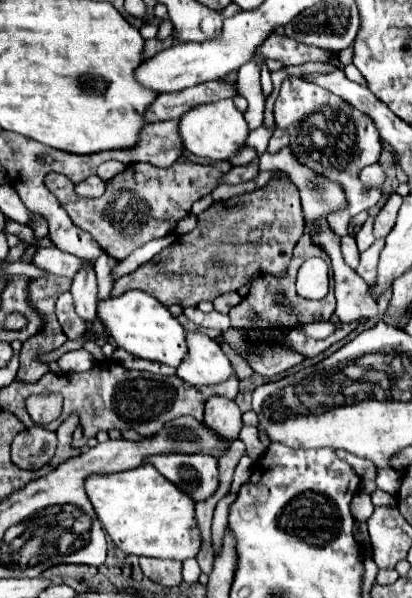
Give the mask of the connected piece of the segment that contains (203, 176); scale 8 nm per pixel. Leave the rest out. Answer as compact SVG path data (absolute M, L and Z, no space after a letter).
M178 158L168 168L136 162L132 170L126 168L114 180L106 182L106 192L100 198L78 196L74 184L58 172L50 172L44 182L60 204L64 204L64 210L78 228L92 234L106 254L124 260L146 242L172 234L178 220L190 214L192 204L218 186L220 176L220 170L212 166L200 166L186 158Z

